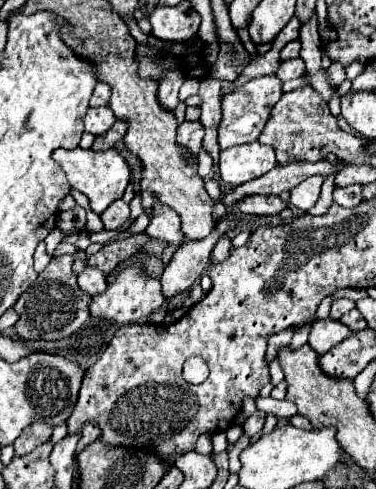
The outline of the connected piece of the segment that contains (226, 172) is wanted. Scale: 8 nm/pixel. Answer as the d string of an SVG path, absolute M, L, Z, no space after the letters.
M258 141L220 151L220 177L230 185L242 185L276 167L274 149Z

